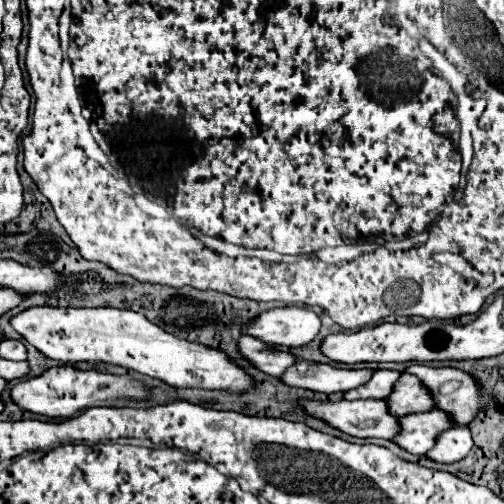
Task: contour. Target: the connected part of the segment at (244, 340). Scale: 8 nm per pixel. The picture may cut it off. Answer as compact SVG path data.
M252 336L238 338L238 352L254 368L258 368L260 372L266 372L270 376L280 376L284 372L284 368L288 368L292 362L296 362L296 358L290 352L282 352L278 348L262 344L260 340L254 340Z

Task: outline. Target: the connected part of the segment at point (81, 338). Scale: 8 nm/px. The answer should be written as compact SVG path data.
M28 308L12 318L12 326L44 356L62 364L72 362L108 362L118 364L138 374L158 378L176 388L216 388L216 390L246 390L252 380L226 354L176 338L140 312L116 308Z

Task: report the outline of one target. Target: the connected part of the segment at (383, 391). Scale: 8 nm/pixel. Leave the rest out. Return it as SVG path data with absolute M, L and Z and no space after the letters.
M376 370L372 372L370 380L354 390L348 390L344 394L346 400L358 400L358 398L386 398L390 388L394 386L394 380L398 380L400 372L394 370Z

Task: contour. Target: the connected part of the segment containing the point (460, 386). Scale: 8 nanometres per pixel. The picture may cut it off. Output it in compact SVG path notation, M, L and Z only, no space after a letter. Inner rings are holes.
M412 364L404 372L414 374L422 382L422 386L432 394L434 406L438 410L446 412L448 418L456 426L466 426L474 418L474 412L478 412L478 408L482 408L482 404L490 404L490 396L478 392L478 384L470 382L470 376L464 376L462 370L456 370L456 368L428 368L428 366L422 366L422 364Z

